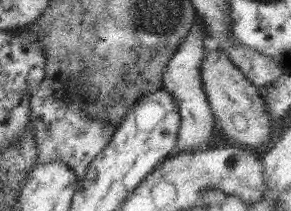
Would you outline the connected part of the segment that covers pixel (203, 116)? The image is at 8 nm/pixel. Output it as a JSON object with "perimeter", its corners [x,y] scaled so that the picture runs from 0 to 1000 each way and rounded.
{"perimeter":[[[677,85],[649,161],[636,171],[636,194],[598,246],[557,351],[557,408],[598,464],[622,555],[605,720],[694,711],[739,645],[742,555],[715,488],[687,355],[708,190],[701,114],[694,114],[687,85]]]}

